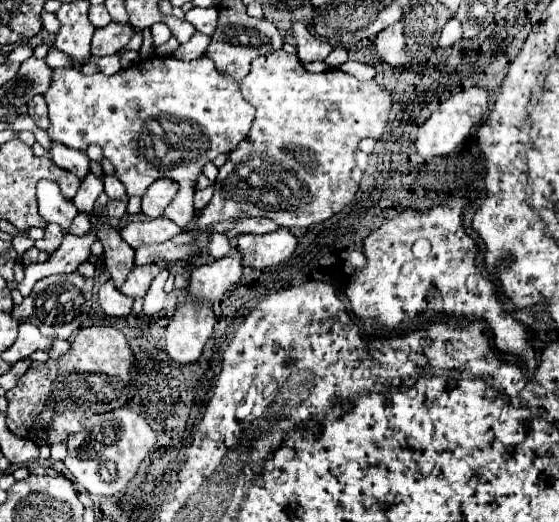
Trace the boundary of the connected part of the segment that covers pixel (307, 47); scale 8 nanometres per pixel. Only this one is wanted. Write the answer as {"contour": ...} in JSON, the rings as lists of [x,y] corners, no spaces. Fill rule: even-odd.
{"contour":[[[291,22],[291,36],[297,40],[299,58],[303,62],[324,61],[333,50],[331,44],[319,36],[311,36],[303,22]]]}

